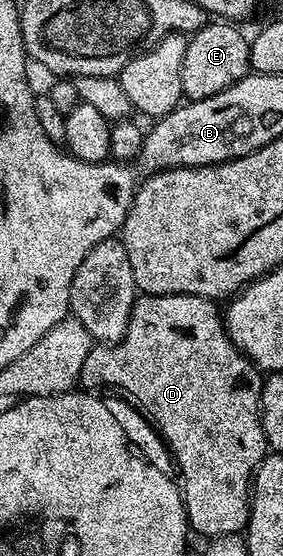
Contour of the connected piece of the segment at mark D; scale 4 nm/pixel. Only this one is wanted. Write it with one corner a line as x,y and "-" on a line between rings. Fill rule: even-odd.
142,294
133,303
129,324
125,335
119,342
112,345
94,345
87,353
87,361
83,361
80,386
85,389
97,389
100,383
106,383
109,387
122,387
139,406
144,414
151,420
154,428
159,432
162,440
173,450
177,458
179,474
179,486
185,500
185,515
189,518
190,528
201,535
216,537
219,535
241,535
249,526
249,504
251,502
251,484
257,474
257,467
267,454
265,431
261,428
261,388
263,375
258,368
253,366
250,359
237,348
231,341
231,337
225,332
222,312
217,311
218,304
212,299
204,299
198,295
146,295

